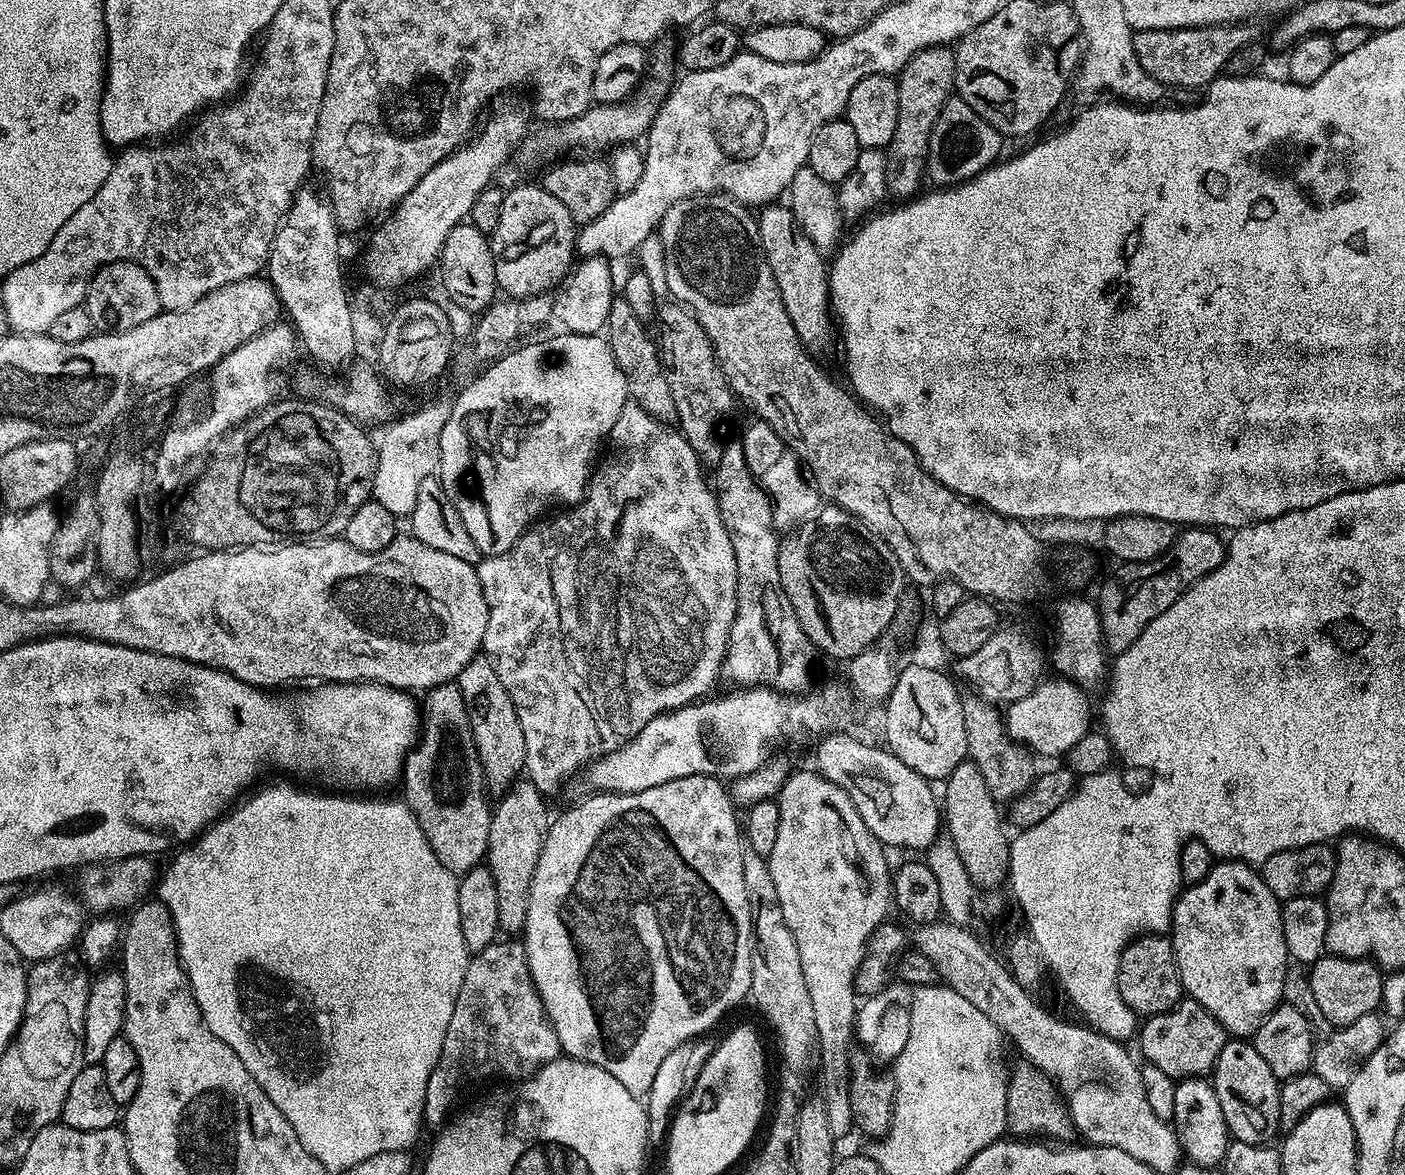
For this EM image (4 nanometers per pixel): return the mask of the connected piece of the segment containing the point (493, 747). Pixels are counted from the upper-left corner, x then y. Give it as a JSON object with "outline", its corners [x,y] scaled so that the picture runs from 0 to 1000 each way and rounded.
{"outline":[[[344,557],[332,563],[327,571],[326,581],[329,597],[332,597],[337,635],[344,653],[344,666],[351,675],[358,676],[362,673],[362,667],[365,667],[371,660],[374,649],[374,628],[372,625],[372,614],[369,614],[369,604],[366,597],[363,597],[363,591],[360,591],[360,584],[357,584],[354,570]]]}

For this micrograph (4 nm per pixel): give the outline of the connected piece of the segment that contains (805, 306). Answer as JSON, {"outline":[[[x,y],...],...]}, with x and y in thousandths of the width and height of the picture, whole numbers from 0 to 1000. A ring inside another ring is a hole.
{"outline":[[[549,172],[546,175],[542,176],[540,180],[540,190],[541,192],[541,209],[545,216],[545,223],[548,223],[548,233],[551,233],[551,240],[554,240],[554,250],[557,250],[557,260],[559,260],[559,267],[562,267],[562,274],[565,274],[565,281],[568,281],[568,288],[571,290],[571,292],[572,292],[572,297],[574,297],[574,300],[577,300],[578,302],[581,305],[586,304],[586,300],[591,298],[592,289],[594,293],[594,266],[589,254],[590,226],[588,224],[587,215],[584,211],[579,209],[578,203],[572,198],[571,192],[567,189],[567,183],[564,181],[563,176],[559,175],[557,173]]]}

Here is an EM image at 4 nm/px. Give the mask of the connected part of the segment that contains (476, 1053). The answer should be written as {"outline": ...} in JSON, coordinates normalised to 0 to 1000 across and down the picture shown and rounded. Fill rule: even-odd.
{"outline":[[[367,798],[354,799],[353,803],[338,811],[333,818],[332,832],[329,832],[329,843],[326,843],[326,849],[323,853],[323,866],[320,866],[320,873],[317,873],[315,897],[306,914],[306,921],[303,921],[302,957],[313,958],[320,952],[322,946],[321,943],[327,933],[327,923],[333,923],[335,919],[347,919],[349,916],[362,916],[364,921],[369,921],[399,898],[397,880],[390,868],[386,849],[379,835],[372,803]]]}

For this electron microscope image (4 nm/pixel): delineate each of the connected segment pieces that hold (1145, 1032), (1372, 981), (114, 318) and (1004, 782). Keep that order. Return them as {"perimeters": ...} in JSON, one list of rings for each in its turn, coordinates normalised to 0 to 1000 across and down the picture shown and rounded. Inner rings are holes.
{"perimeters":[[[[841,849],[834,858],[816,866],[811,872],[810,886],[811,895],[816,905],[824,907],[835,917],[846,916],[859,917],[867,904],[867,897],[873,887],[871,874],[853,854],[848,849]]],[[[943,812],[933,821],[930,831],[939,859],[949,873],[961,871],[983,857],[986,828],[982,821],[976,816]]],[[[82,221],[68,229],[63,239],[61,261],[65,278],[71,284],[82,284],[101,277],[101,274],[107,274],[107,271],[115,264],[108,234],[96,221]]],[[[695,591],[690,591],[685,593],[689,632],[688,646],[695,650],[696,655],[699,655],[699,662],[702,662],[702,669],[710,683],[720,683],[728,676],[739,660],[739,654],[735,648],[735,641],[728,632],[717,627],[713,615],[712,603],[708,598]]]]}

